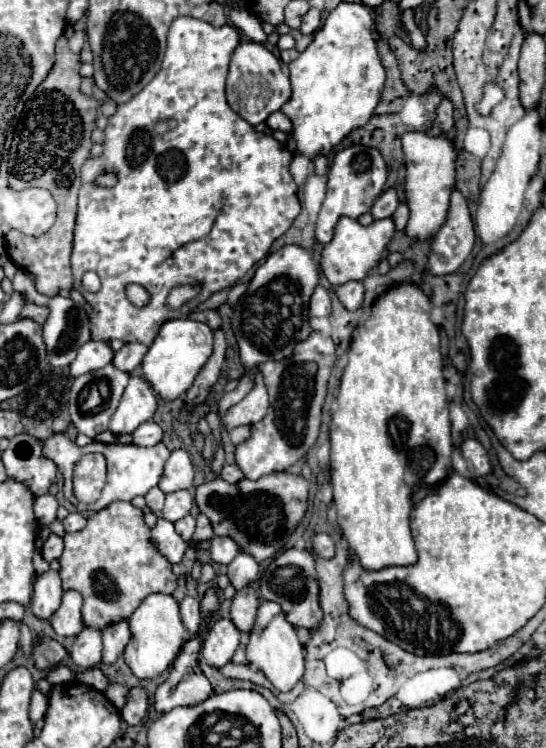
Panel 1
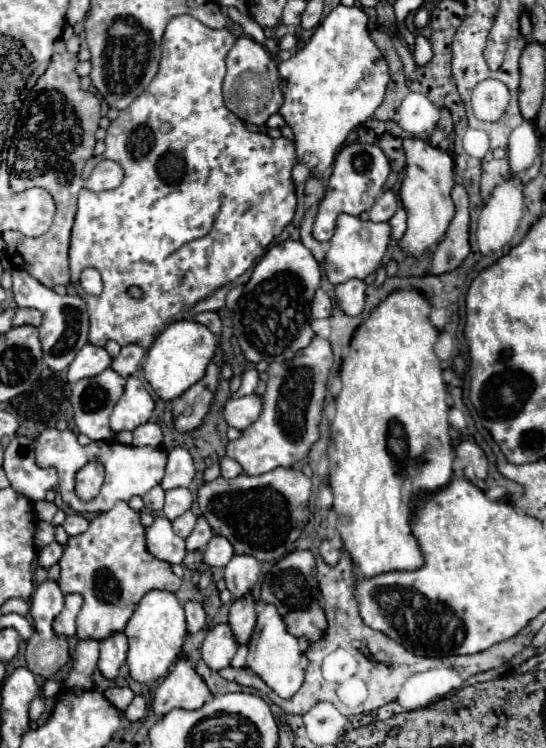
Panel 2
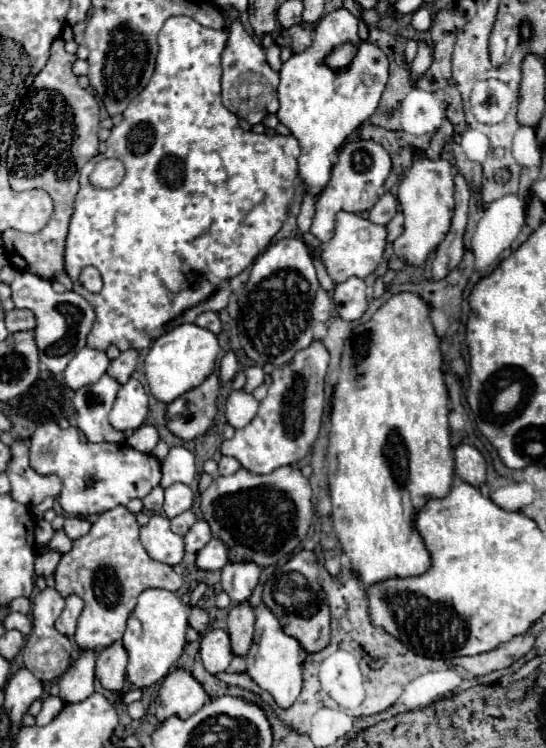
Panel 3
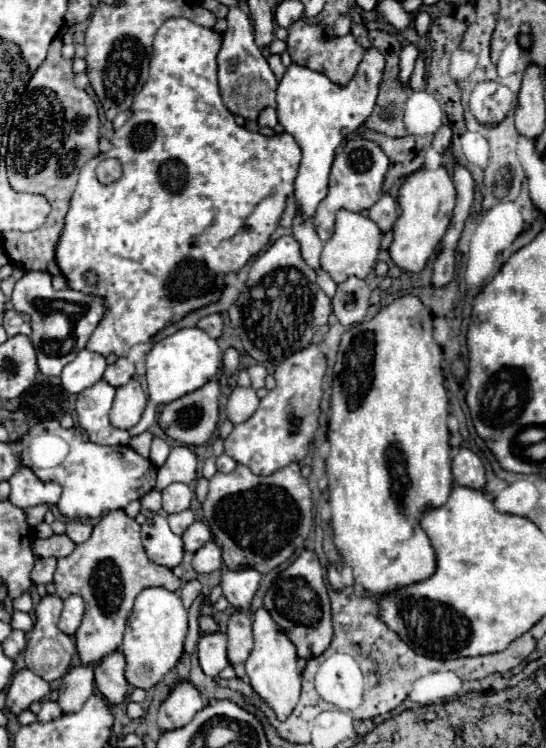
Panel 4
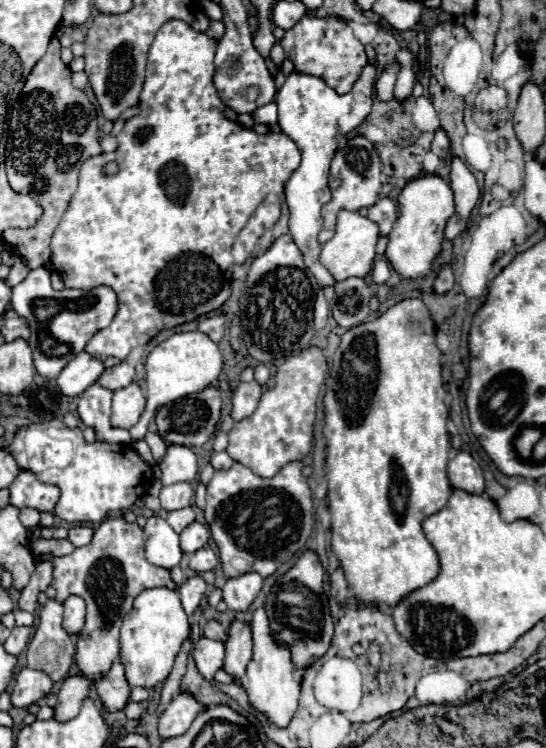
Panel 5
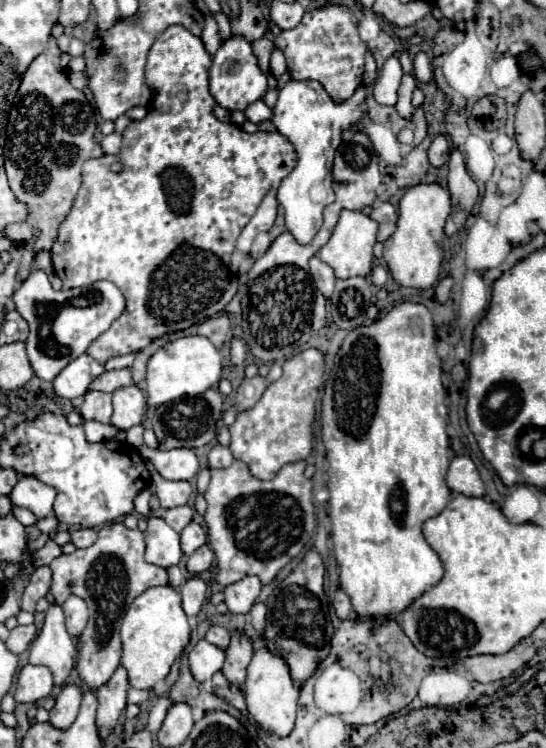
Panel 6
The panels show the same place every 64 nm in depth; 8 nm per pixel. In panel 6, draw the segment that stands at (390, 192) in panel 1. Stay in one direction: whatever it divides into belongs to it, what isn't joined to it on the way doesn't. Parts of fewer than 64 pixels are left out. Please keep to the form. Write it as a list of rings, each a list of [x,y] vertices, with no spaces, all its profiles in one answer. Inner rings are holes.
[[[376,202],[372,206],[372,214],[370,214],[372,220],[376,220],[380,224],[380,230],[378,230],[378,240],[384,242],[396,228],[396,220],[398,220],[398,212],[396,208],[390,204],[390,202]]]

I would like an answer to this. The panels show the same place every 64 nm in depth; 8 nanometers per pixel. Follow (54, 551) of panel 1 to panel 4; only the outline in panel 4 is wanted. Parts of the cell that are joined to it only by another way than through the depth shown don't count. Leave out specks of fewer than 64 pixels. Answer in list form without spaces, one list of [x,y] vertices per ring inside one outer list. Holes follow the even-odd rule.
[[[38,558],[32,570],[32,578],[36,584],[48,584],[52,580],[52,574],[56,570],[56,558]]]

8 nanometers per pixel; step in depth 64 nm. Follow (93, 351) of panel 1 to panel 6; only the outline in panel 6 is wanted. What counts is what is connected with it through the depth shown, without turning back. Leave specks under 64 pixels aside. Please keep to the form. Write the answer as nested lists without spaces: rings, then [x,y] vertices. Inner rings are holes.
[[[82,354],[74,358],[56,378],[54,378],[54,390],[62,398],[78,398],[84,396],[88,386],[94,378],[98,378],[104,372],[104,366],[96,362],[92,356]]]

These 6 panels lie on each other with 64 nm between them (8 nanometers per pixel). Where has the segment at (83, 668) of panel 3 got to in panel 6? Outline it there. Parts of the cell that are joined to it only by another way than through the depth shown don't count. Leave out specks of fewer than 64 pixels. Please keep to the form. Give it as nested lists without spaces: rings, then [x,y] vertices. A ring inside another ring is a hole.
[[[64,684],[56,698],[56,706],[50,710],[50,724],[56,728],[68,728],[76,720],[80,700],[82,688],[78,684]]]

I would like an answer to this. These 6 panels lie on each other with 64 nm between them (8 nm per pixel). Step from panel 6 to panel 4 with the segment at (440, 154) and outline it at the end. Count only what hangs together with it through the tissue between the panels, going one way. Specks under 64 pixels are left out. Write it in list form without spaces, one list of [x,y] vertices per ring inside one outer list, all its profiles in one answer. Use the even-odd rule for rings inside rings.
[[[440,126],[440,130],[434,134],[432,148],[442,154],[442,152],[450,146],[450,140],[452,140],[452,130],[450,130],[450,126]]]

